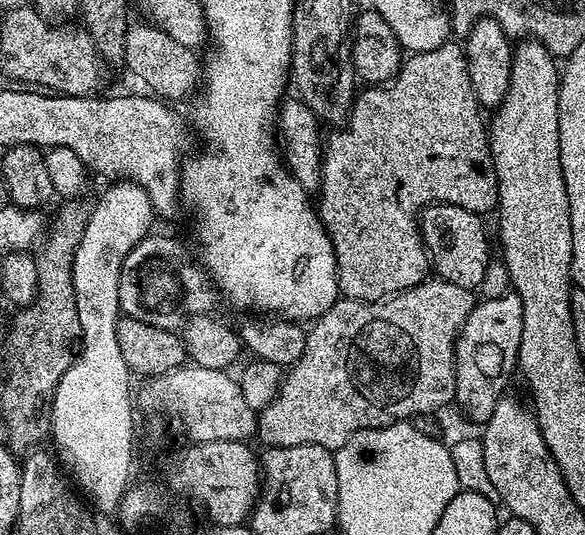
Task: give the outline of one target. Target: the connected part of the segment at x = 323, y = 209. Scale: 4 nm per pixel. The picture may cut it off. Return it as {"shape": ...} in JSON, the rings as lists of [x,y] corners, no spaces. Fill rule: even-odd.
{"shape":[[[448,40],[443,46],[433,48],[432,51],[412,53],[400,66],[398,74],[389,82],[371,84],[356,93],[355,101],[351,103],[351,112],[347,121],[342,123],[332,134],[328,133],[323,147],[323,171],[321,184],[317,191],[317,213],[319,221],[329,240],[333,244],[335,253],[335,271],[339,277],[339,292],[344,298],[352,298],[358,302],[382,302],[393,294],[413,288],[424,281],[429,274],[429,259],[427,248],[423,244],[423,235],[419,228],[419,219],[424,210],[429,206],[442,204],[445,206],[460,206],[466,210],[473,210],[476,214],[486,215],[486,210],[494,211],[499,205],[499,181],[495,175],[495,165],[491,162],[491,144],[489,130],[485,125],[485,114],[469,80],[467,71],[467,55],[464,47],[459,46],[455,40]]]}

